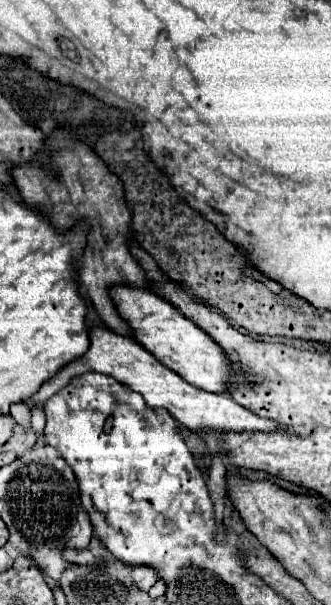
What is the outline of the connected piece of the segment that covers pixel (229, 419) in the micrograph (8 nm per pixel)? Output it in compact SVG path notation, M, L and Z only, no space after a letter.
M92 328L90 330L90 348L88 352L78 358L76 362L64 366L58 376L54 376L52 380L48 380L36 394L30 396L28 406L40 406L44 404L52 394L56 394L60 388L64 388L74 376L80 376L88 370L94 372L102 372L108 376L114 376L118 382L126 384L128 388L132 388L134 392L140 392L146 400L148 406L160 406L166 408L182 426L198 432L198 436L202 436L202 440L206 442L206 446L212 452L212 465L209 469L209 480L207 481L208 490L214 506L216 506L216 521L218 526L222 524L223 512L225 508L226 490L226 454L222 452L222 444L224 444L224 436L228 434L242 434L242 432L264 432L264 434L272 434L282 430L282 424L272 420L272 418L262 418L250 410L246 410L244 406L236 404L232 398L228 398L228 394L212 394L212 392L204 392L188 382L182 380L182 376L178 376L176 372L172 372L168 366L164 366L154 354L150 354L148 350L144 350L140 344L136 344L130 338L124 338L120 334L114 334L108 328Z

